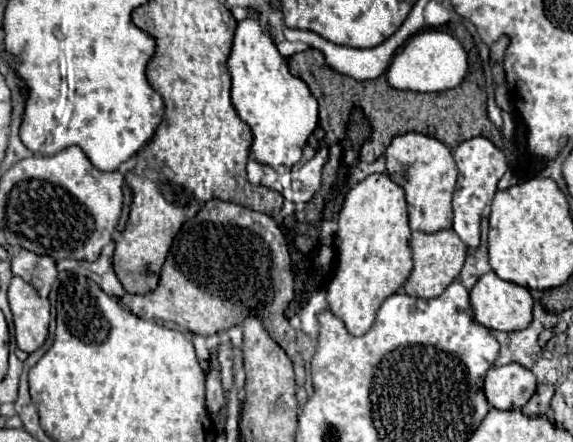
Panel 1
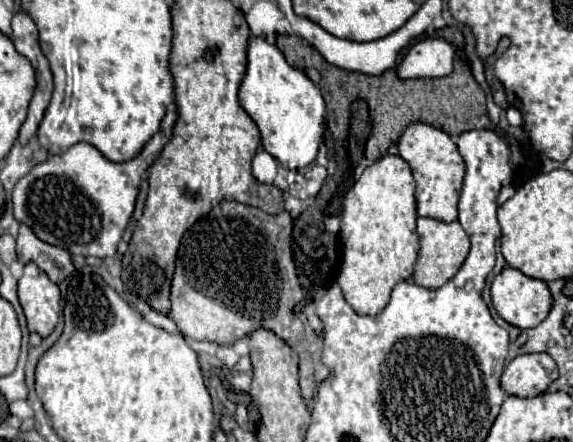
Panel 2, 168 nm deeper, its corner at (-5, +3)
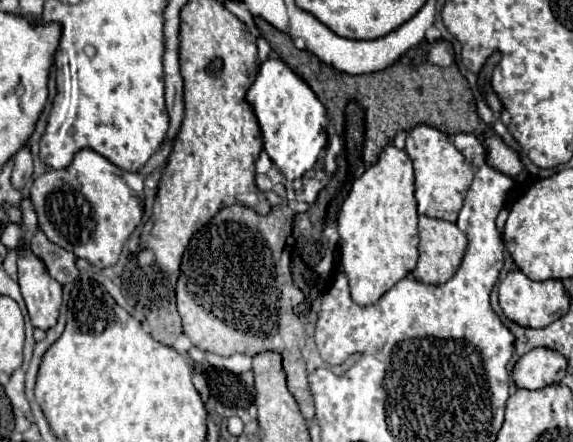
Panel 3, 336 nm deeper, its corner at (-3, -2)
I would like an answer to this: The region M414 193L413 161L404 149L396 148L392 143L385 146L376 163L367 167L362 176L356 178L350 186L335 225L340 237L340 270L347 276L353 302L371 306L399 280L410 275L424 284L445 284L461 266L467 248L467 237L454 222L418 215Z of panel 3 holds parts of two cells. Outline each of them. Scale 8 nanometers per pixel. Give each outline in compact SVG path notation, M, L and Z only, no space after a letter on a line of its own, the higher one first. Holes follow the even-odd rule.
M392 143L350 186L335 225L340 237L340 270L347 276L353 302L371 306L399 280L412 275L419 256L414 193L413 161L404 149Z
M418 215L418 238L419 256L412 273L413 277L424 284L445 284L461 266L467 248L467 237L454 222Z

